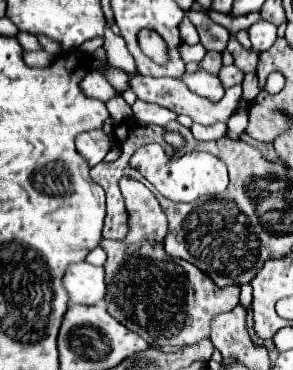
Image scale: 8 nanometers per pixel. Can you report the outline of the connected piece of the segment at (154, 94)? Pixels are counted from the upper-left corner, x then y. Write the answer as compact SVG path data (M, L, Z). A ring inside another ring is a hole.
M135 74L131 80L129 80L129 86L131 90L137 94L139 100L145 100L145 102L153 102L153 104L159 104L163 108L169 108L177 114L187 114L193 122L199 122L199 124L215 124L215 122L227 122L229 116L235 112L238 106L239 100L242 96L242 85L235 85L225 90L225 98L221 102L209 102L207 98L201 98L197 94L193 94L181 80L177 78L149 78L149 76L141 76L141 74Z

